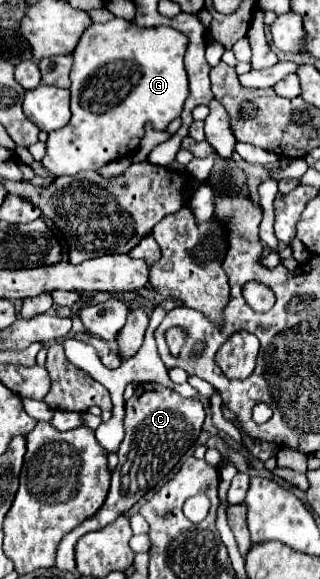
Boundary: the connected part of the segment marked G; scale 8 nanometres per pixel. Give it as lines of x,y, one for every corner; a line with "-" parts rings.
111,19
109,23
93,23
79,45
73,51
71,69
71,121
67,127
49,133
47,153
43,167
55,177
77,175
85,169
99,169
109,161
129,157
137,151
145,125
151,123
155,131
165,131
167,125
181,115
183,101
187,99
187,71
183,67
183,55
187,49
187,37
171,27
143,29
133,21

